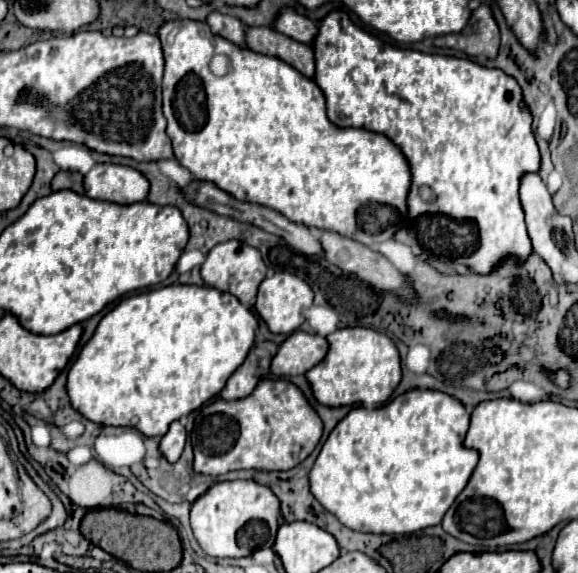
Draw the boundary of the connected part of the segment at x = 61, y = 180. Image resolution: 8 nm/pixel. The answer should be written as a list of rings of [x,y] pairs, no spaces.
[[[56,173],[52,179],[52,191],[62,191],[62,189],[72,189],[76,193],[82,193],[82,177],[76,173]]]

